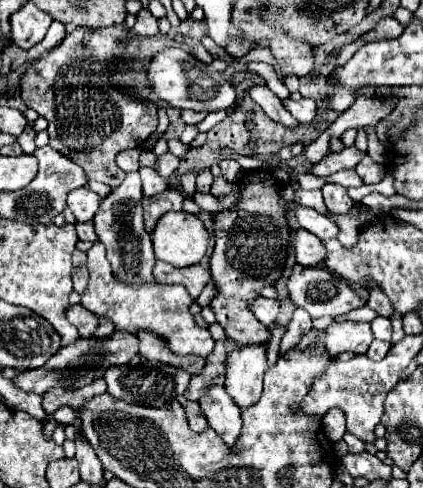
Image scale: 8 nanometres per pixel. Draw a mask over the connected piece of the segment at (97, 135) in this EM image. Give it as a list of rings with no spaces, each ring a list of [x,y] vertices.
[[[124,25],[118,27],[104,27],[94,31],[76,33],[74,39],[64,39],[60,45],[44,53],[40,59],[34,59],[28,63],[28,69],[20,75],[18,81],[18,95],[22,101],[38,111],[38,115],[48,119],[48,133],[50,133],[50,145],[58,151],[62,151],[68,159],[78,163],[88,181],[100,181],[110,185],[112,189],[118,187],[124,181],[124,171],[116,167],[116,153],[122,149],[140,147],[158,127],[158,115],[156,105],[152,101],[142,101],[132,97],[124,87],[114,83],[114,75],[120,71],[122,59],[132,59],[134,53],[140,49],[140,41],[136,35],[130,33]]]

